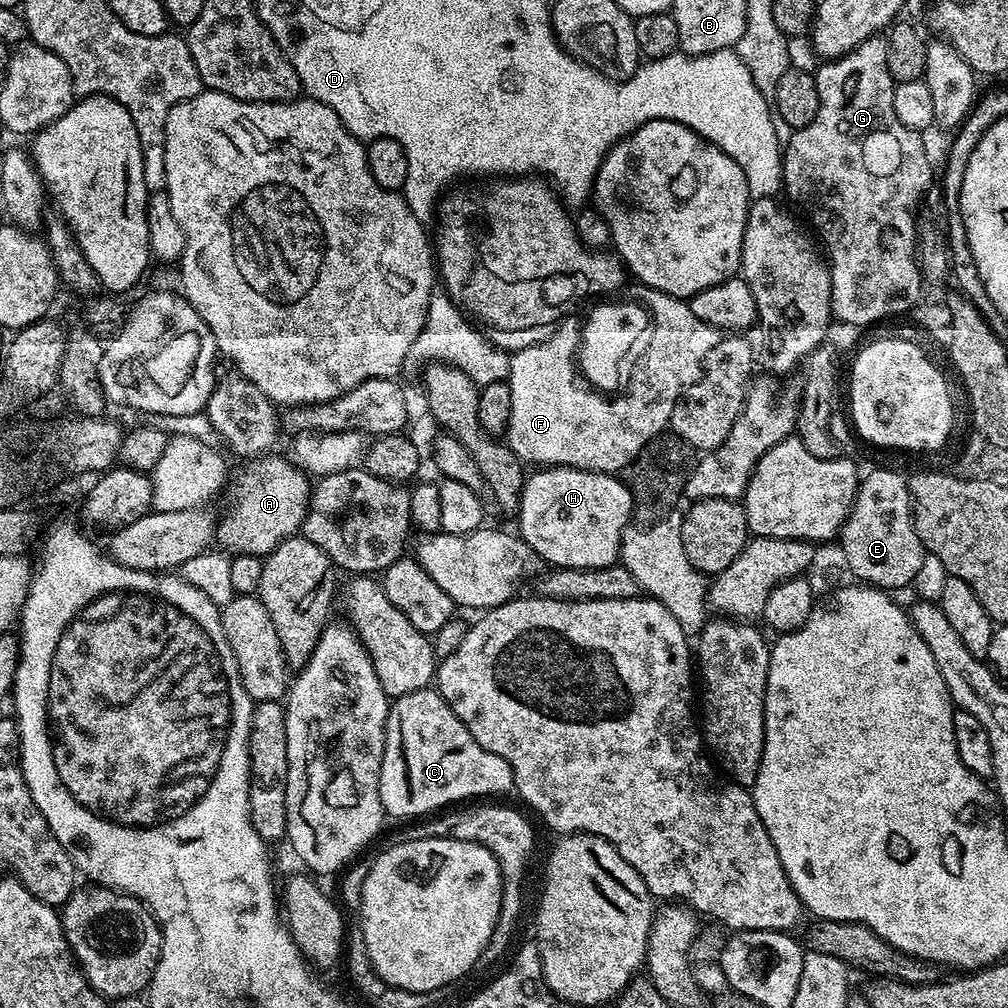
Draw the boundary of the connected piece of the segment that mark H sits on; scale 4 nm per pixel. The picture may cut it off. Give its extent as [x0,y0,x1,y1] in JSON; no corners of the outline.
[518,466,633,568]

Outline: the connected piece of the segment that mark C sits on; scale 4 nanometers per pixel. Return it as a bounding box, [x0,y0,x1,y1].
[380,687,512,816]

